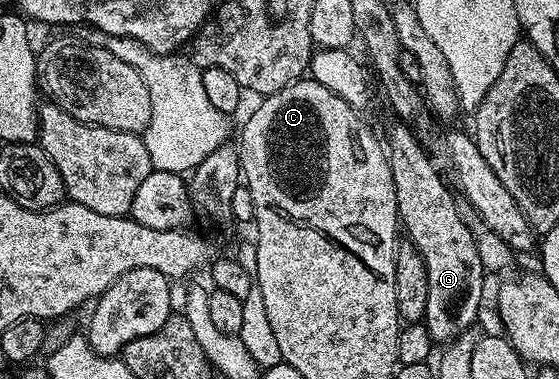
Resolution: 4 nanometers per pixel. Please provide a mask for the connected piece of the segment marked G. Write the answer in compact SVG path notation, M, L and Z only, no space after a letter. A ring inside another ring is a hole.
M392 121L389 125L386 154L394 177L396 213L403 234L404 231L408 234L409 241L416 246L415 254L426 267L426 313L422 322L433 344L447 345L467 332L479 317L486 272L482 257L478 257L478 245L460 216L453 188L444 184L443 177L436 172L431 157L419 142L423 143L404 123Z

